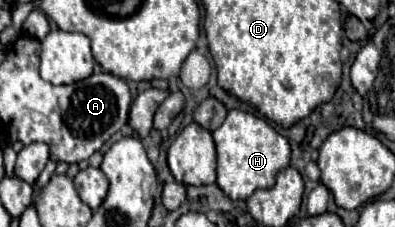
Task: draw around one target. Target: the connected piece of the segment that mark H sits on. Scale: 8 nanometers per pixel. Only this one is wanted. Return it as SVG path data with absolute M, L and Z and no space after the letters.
M229 110L225 122L213 132L217 148L217 186L231 200L247 200L255 190L267 190L281 168L289 166L291 148L263 118L251 112Z

